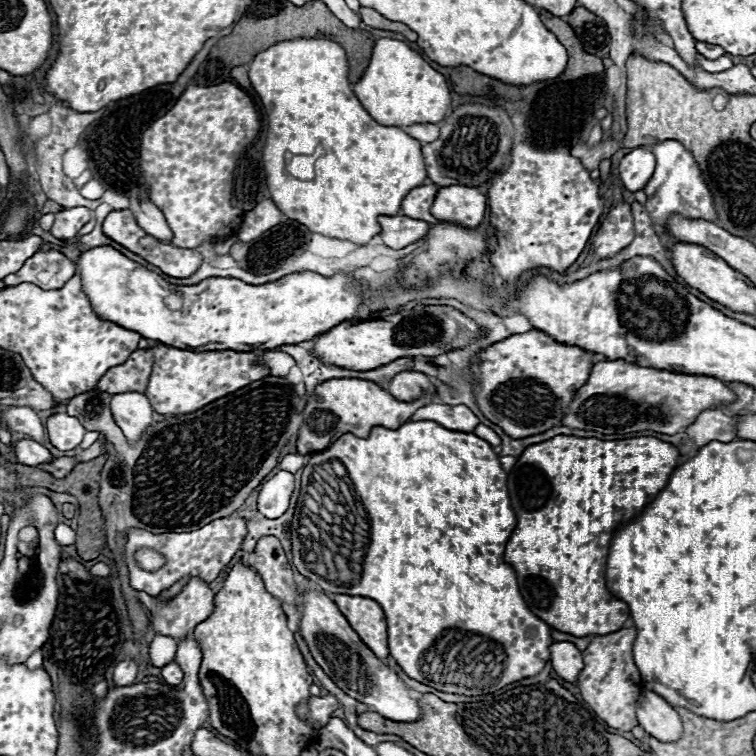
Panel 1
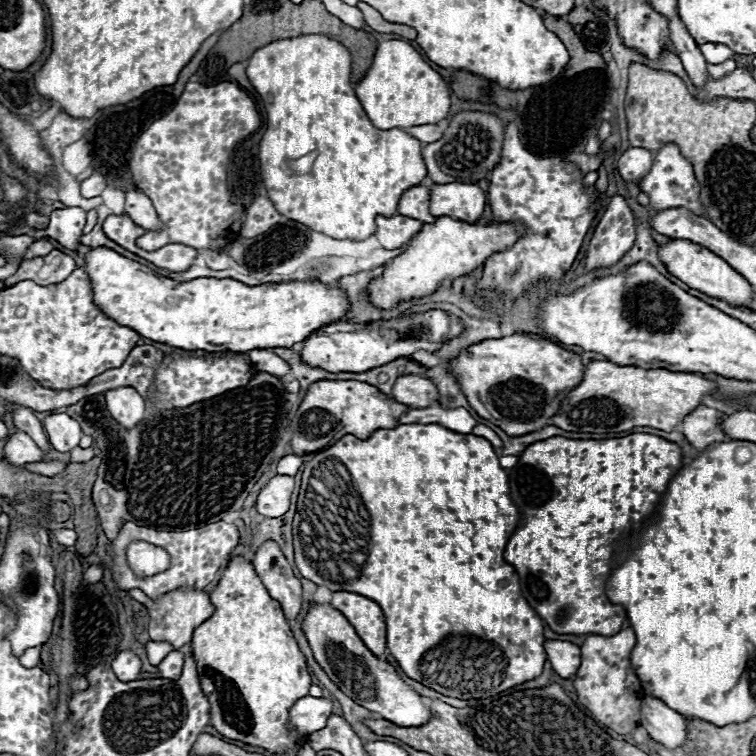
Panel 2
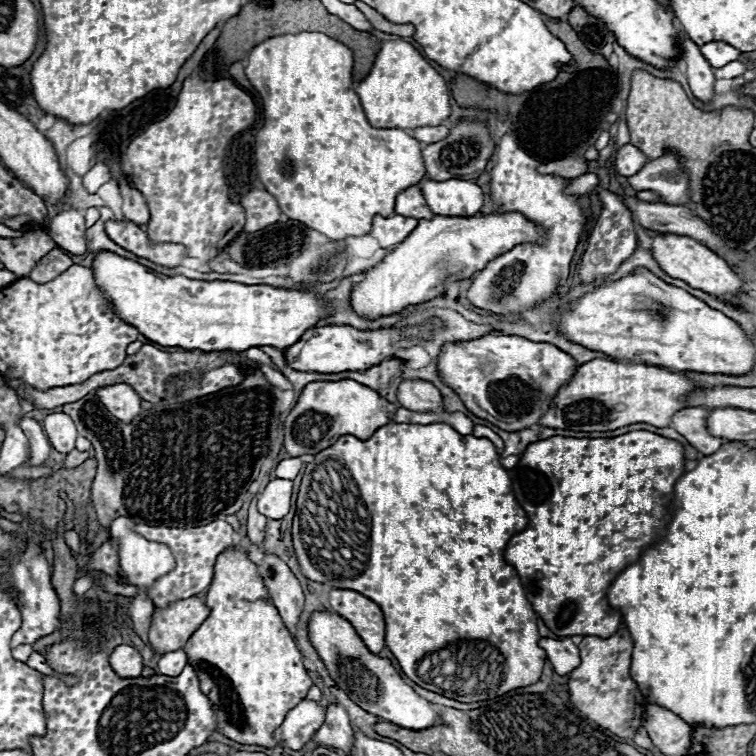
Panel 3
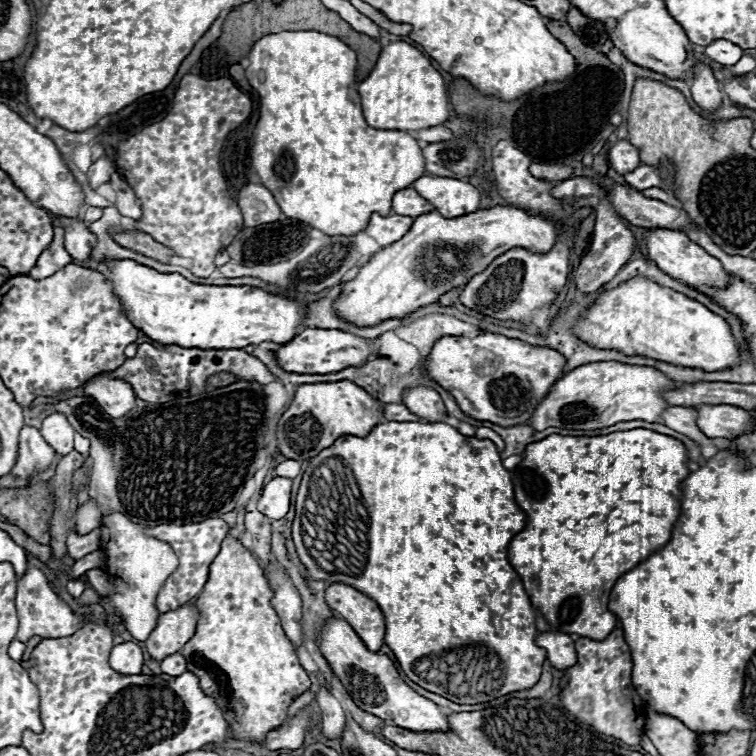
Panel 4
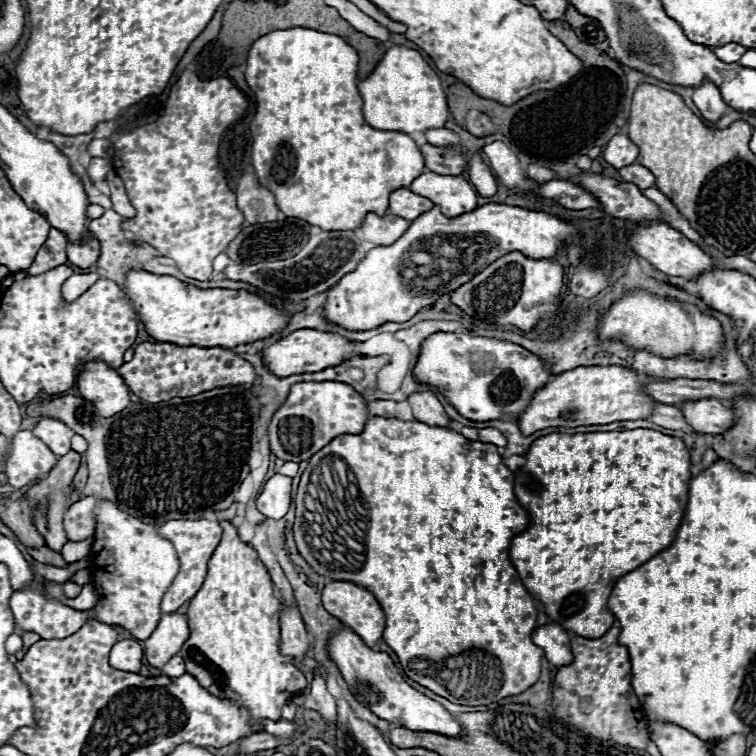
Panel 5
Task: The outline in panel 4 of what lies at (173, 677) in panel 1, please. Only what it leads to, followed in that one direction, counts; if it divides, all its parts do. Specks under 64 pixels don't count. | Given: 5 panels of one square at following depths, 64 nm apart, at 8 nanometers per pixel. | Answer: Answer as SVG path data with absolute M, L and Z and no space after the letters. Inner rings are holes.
M180 652L172 654L172 656L166 656L162 662L160 662L160 668L162 668L162 674L168 674L168 676L180 676L180 672L186 670L186 660Z

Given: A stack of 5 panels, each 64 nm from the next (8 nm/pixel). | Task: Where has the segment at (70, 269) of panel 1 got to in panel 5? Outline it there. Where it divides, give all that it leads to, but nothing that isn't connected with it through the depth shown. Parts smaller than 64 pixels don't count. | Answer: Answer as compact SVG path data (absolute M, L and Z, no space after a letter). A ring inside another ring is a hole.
M52 228L50 236L46 240L46 244L38 250L32 266L28 268L30 276L38 276L44 274L60 264L66 264L68 256L66 256L66 234L62 230Z

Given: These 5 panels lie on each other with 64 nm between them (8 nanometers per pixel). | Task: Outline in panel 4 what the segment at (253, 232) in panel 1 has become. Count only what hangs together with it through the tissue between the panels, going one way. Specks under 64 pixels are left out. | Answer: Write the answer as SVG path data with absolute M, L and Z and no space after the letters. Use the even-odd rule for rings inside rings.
M252 182L240 190L238 206L244 214L246 228L256 228L262 224L276 222L282 214L274 196L262 184L252 184Z

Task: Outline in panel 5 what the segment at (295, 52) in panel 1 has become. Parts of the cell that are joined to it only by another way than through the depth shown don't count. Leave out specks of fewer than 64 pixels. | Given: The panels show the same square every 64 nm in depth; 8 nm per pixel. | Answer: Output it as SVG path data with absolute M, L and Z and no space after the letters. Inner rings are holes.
M288 28L288 30L276 30L276 32L270 32L266 36L260 36L248 52L248 66L246 66L246 72L244 72L246 82L254 90L256 102L258 102L256 116L250 124L250 132L252 132L252 140L254 140L252 142L252 164L254 164L254 170L258 174L258 180L260 180L262 186L266 186L276 196L276 204L280 206L280 210L286 216L302 218L308 224L322 228L324 232L356 230L356 228L362 226L364 216L368 212L376 212L378 216L384 216L384 212L388 210L388 196L396 188L408 188L412 184L412 180L424 172L422 152L408 134L396 132L396 130L376 130L376 128L372 128L364 122L362 96L360 96L358 84L356 84L356 68L358 68L358 54L340 36L332 36L332 34L310 30L310 28Z

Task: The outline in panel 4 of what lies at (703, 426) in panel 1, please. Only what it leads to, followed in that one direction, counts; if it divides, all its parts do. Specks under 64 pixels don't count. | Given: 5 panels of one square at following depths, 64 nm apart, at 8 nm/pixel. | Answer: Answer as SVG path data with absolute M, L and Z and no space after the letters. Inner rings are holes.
M672 406L672 408L668 408L668 410L664 412L662 422L664 422L668 428L672 428L672 430L688 436L690 440L694 440L694 442L702 448L702 456L704 456L704 458L714 456L714 454L718 452L718 446L714 444L712 438L708 438L708 436L698 428L696 418L698 418L698 412L696 412L694 408Z

